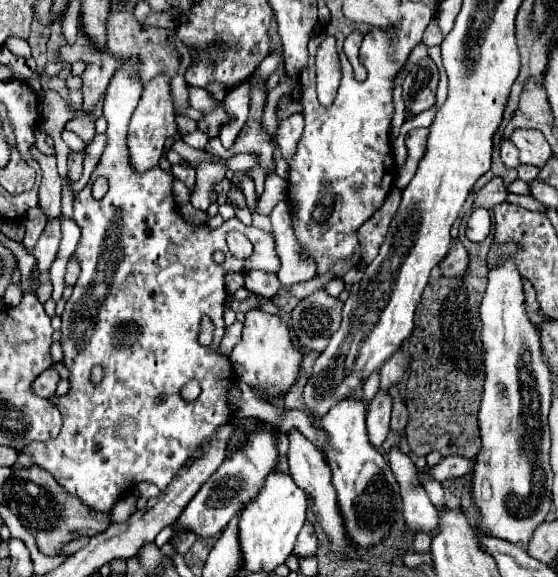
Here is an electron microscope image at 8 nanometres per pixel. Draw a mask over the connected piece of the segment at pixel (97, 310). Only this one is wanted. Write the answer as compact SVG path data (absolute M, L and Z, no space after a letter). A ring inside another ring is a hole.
M119 67L111 77L103 105L103 117L109 125L107 147L91 173L87 187L77 193L73 201L73 219L81 227L81 239L73 257L79 261L81 275L73 287L71 299L65 305L65 313L61 315L61 347L63 365L69 369L69 391L61 397L49 397L63 415L61 433L55 439L33 441L25 445L25 449L17 449L17 455L31 457L31 461L47 469L55 481L67 489L67 493L79 497L95 511L109 511L123 493L137 487L141 481L155 483L163 491L177 471L193 457L193 453L203 443L213 441L215 433L229 423L229 417L233 417L235 411L229 395L237 383L237 377L229 357L219 353L225 333L225 277L229 273L245 273L252 269L267 273L277 273L281 269L273 233L247 227L237 217L225 221L217 229L211 229L209 225L191 225L183 219L175 205L171 173L165 173L159 167L153 167L145 175L137 175L133 171L125 137L141 91L141 85L135 83L123 67ZM97 177L105 177L109 181L109 191L103 199L95 199L91 195L91 187ZM231 229L241 231L257 250L247 261L235 259L229 253L225 235ZM213 251L223 251L225 261L215 263ZM203 315L209 315L215 323L213 343L207 347L197 339ZM95 365L103 367L103 381L97 385L91 381ZM191 379L199 381L201 395L195 401L185 401L181 397L181 389Z

